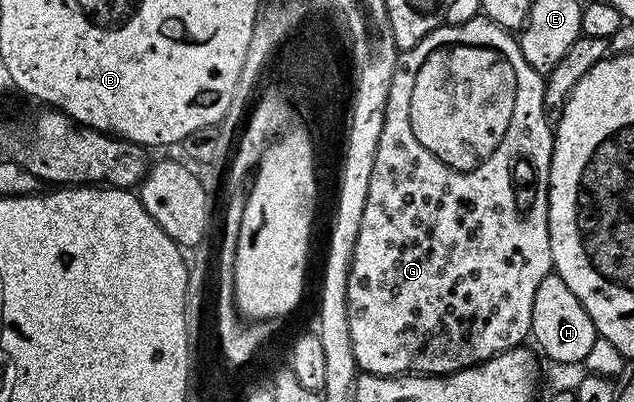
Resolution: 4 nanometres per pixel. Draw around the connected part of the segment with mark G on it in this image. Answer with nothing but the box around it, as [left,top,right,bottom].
[347,16,554,378]

